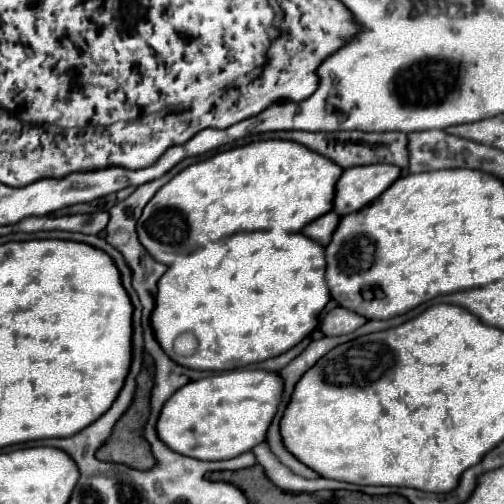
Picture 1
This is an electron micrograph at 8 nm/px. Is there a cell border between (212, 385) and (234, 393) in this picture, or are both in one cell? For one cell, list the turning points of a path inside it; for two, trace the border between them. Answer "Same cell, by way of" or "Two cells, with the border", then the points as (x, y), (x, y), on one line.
Same cell, by way of (220, 383)

